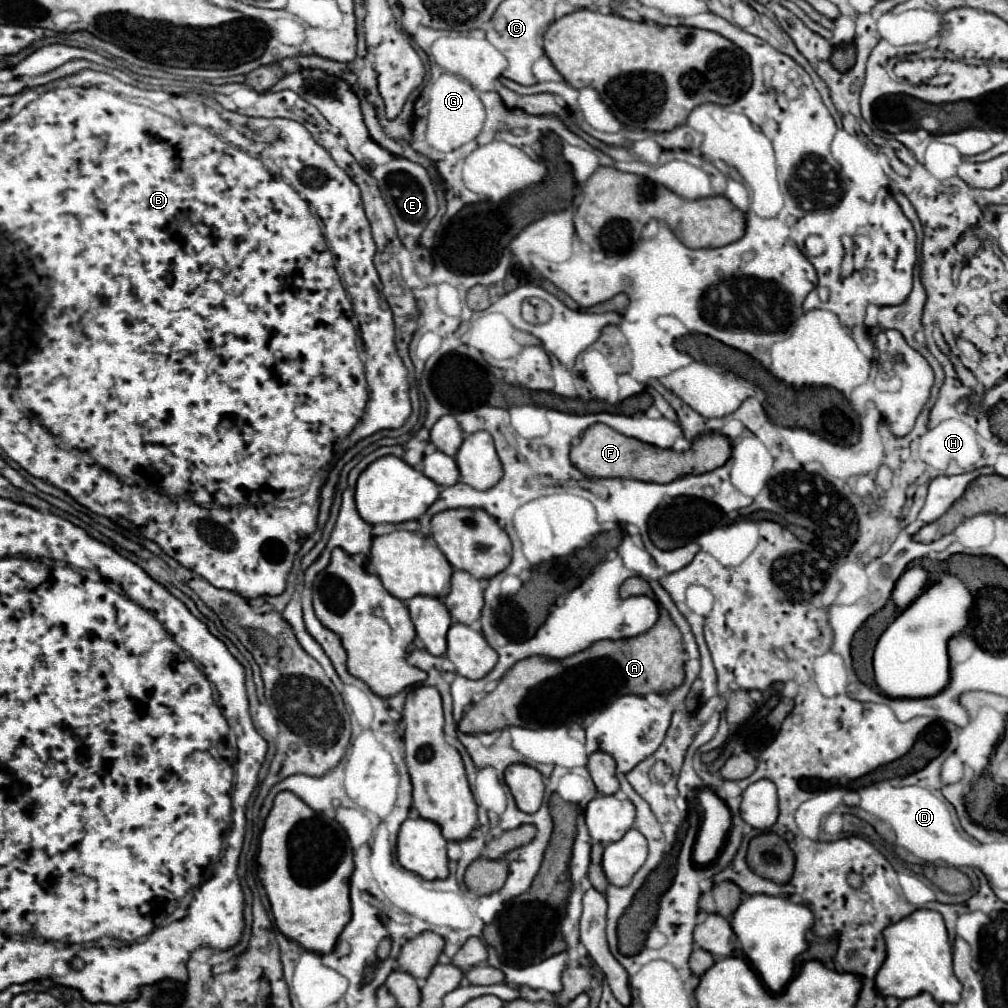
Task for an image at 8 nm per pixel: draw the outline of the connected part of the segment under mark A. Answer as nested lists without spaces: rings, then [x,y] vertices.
[[[660,617],[652,629],[632,639],[600,641],[566,657],[528,657],[518,661],[482,701],[472,705],[458,723],[462,733],[490,733],[504,727],[560,727],[580,723],[588,713],[602,709],[620,695],[668,693],[684,683],[684,645],[670,617]]]

